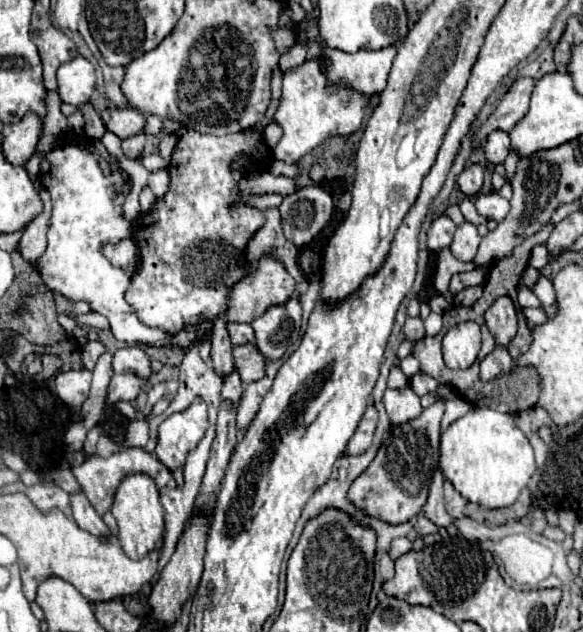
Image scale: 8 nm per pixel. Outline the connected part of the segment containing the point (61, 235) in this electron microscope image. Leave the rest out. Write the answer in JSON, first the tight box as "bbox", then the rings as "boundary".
{"bbox":[35,140,213,348],"boundary":[[[85,140],[65,142],[59,148],[49,150],[41,162],[39,178],[49,190],[53,202],[47,228],[47,248],[35,262],[35,268],[47,290],[61,294],[71,302],[87,302],[93,312],[99,312],[109,320],[113,336],[127,344],[179,344],[189,348],[213,330],[211,322],[185,326],[177,334],[147,328],[127,304],[125,292],[131,284],[131,276],[127,276],[123,268],[113,266],[101,252],[105,244],[119,244],[123,238],[131,236],[131,222],[127,222],[123,216],[123,202],[131,192],[131,176],[127,172],[105,172],[99,164],[99,156],[93,150],[93,144]]]}

